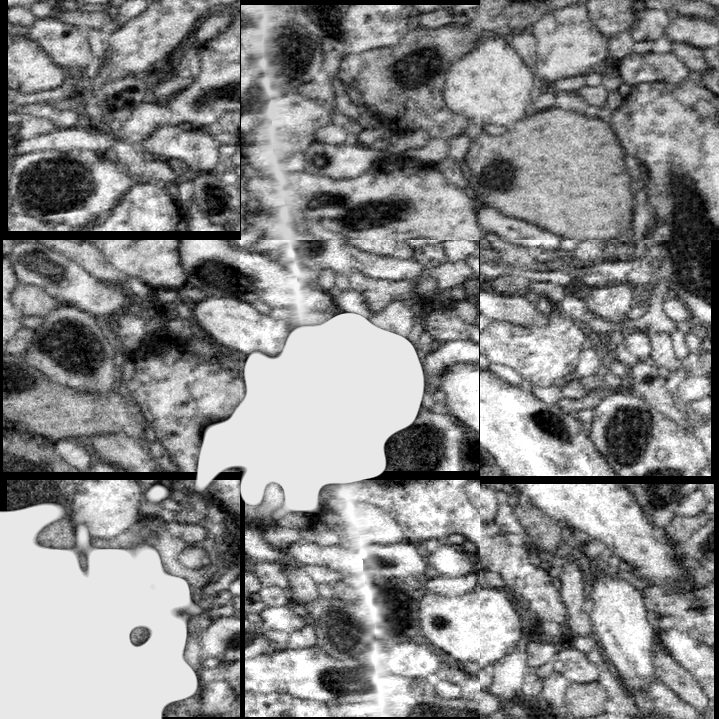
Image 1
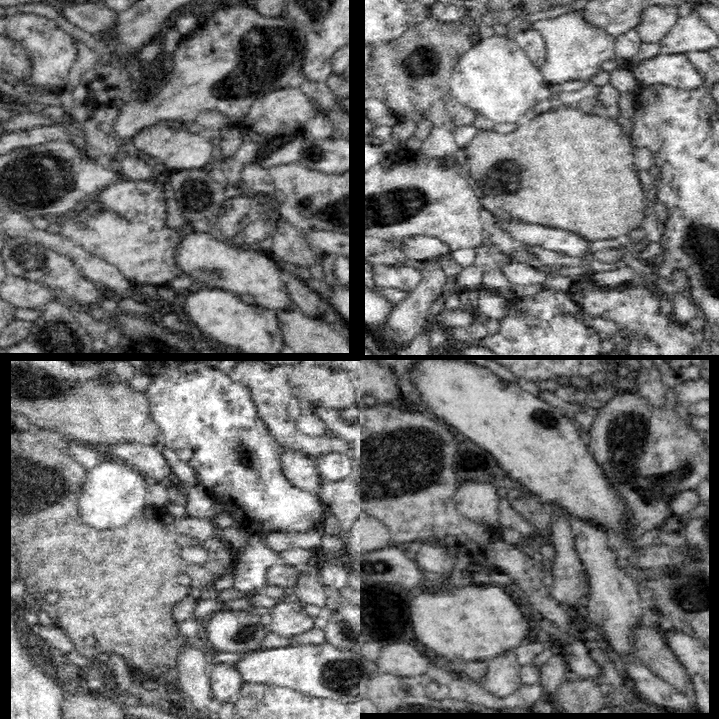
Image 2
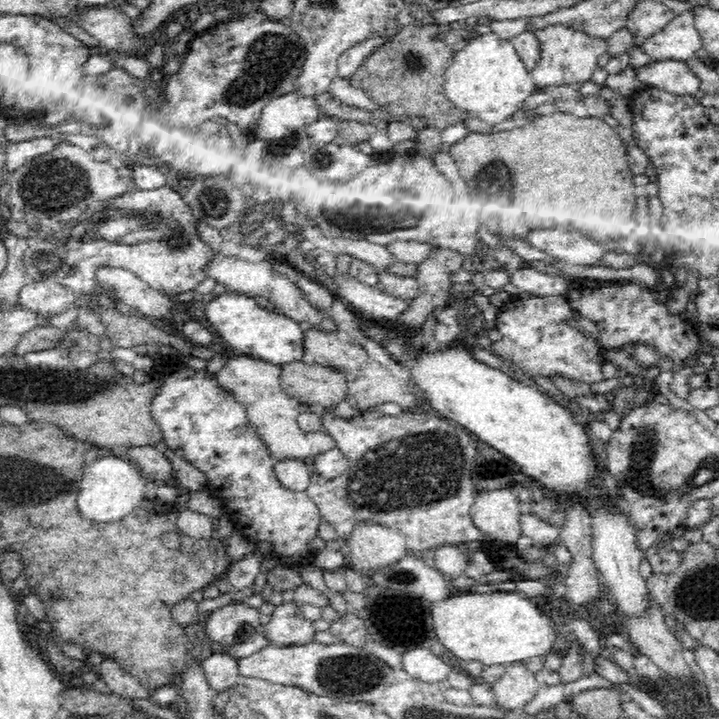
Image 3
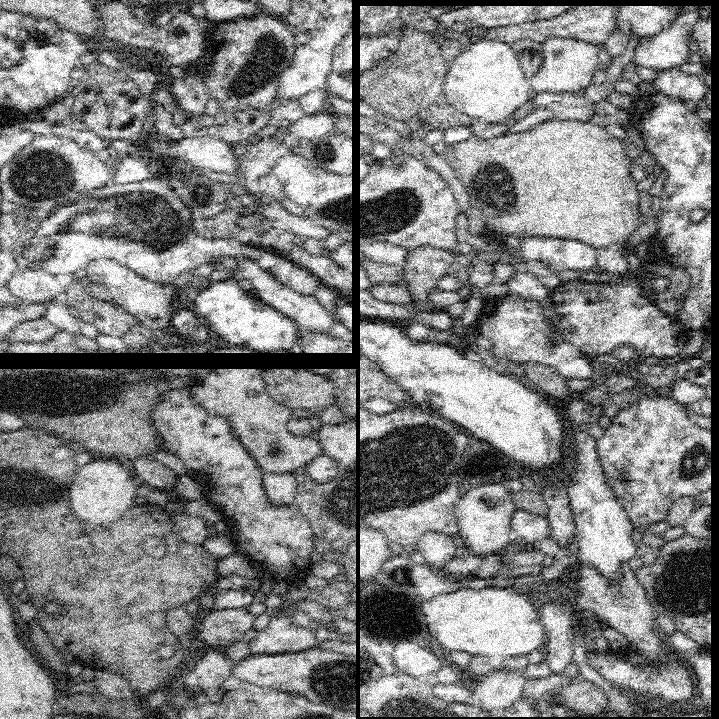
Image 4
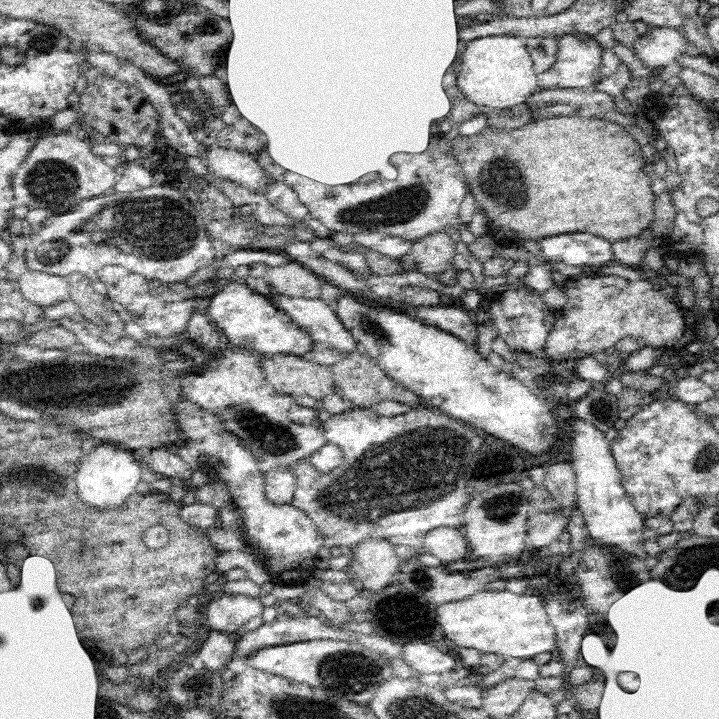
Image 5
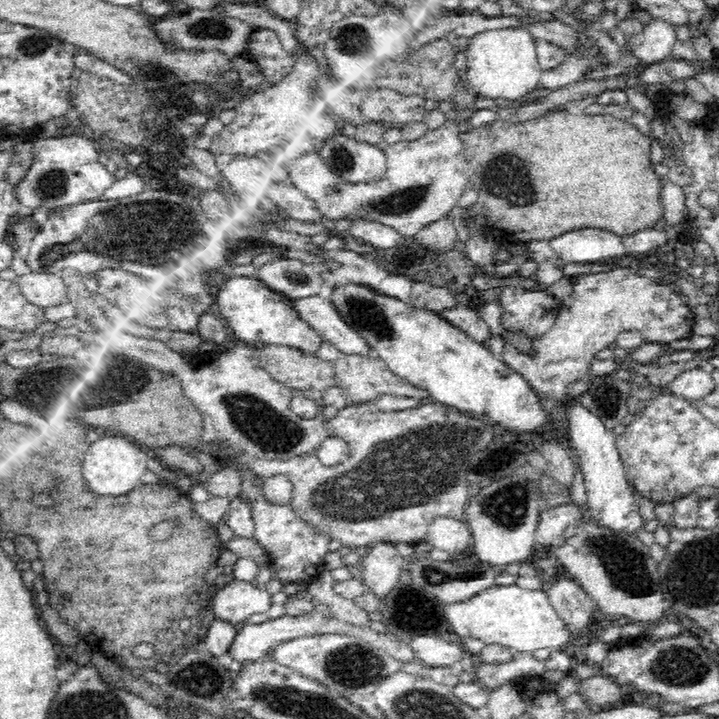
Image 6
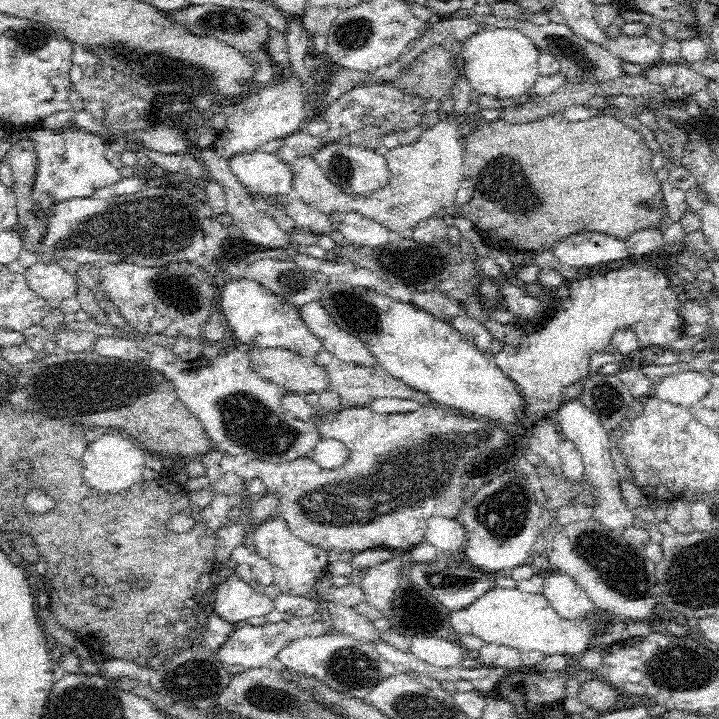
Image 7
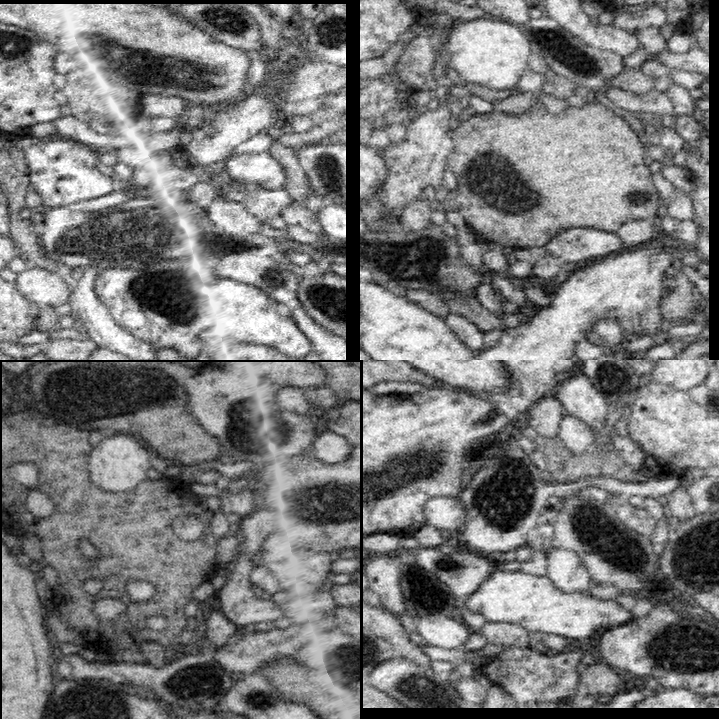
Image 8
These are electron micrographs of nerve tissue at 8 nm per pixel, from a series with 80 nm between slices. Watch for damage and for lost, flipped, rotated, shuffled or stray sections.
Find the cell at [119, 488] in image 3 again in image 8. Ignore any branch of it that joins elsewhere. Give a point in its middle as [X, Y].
[120, 463]

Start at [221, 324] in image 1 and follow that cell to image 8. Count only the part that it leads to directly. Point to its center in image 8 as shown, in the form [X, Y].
[252, 317]

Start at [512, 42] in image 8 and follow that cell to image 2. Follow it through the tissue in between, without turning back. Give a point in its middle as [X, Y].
[495, 78]

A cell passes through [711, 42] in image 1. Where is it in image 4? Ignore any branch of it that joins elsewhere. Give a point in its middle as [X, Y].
[670, 49]

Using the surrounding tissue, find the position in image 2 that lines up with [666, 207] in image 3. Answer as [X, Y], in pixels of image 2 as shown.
[677, 202]

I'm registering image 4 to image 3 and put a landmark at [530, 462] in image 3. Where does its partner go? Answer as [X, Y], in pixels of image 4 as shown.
[515, 459]

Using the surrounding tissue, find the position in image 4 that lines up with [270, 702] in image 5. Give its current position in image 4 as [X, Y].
[266, 711]

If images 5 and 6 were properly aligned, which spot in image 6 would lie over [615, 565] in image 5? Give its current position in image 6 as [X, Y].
[619, 561]

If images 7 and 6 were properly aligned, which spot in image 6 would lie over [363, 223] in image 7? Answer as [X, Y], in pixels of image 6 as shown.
[367, 219]

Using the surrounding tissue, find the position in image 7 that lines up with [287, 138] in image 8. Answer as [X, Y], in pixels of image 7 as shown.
[303, 139]

